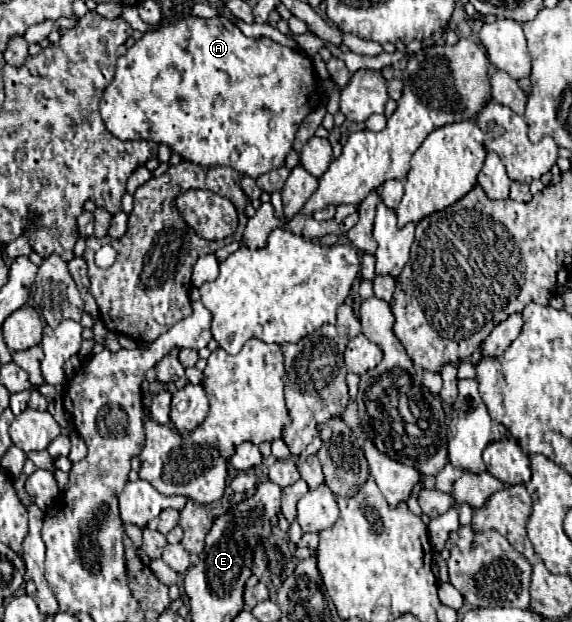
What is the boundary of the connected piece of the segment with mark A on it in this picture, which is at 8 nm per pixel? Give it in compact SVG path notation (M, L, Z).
M184 16L178 22L170 22L168 26L158 26L152 32L146 32L124 56L118 58L116 62L116 74L114 80L108 84L104 90L104 96L100 100L100 114L106 124L106 128L120 140L152 140L156 144L166 144L174 154L180 154L184 160L190 160L192 164L202 164L204 168L214 168L218 164L234 168L240 176L250 176L258 178L274 168L280 168L286 160L286 156L292 150L296 132L300 122L322 102L320 92L318 92L318 80L314 74L312 62L300 54L298 50L286 48L266 36L260 38L246 38L236 24L232 24L226 16L214 16L214 18L198 18L198 16Z

